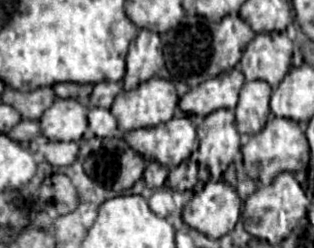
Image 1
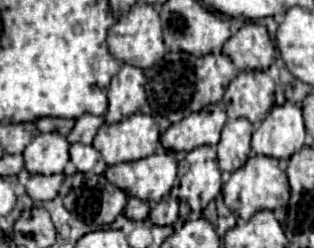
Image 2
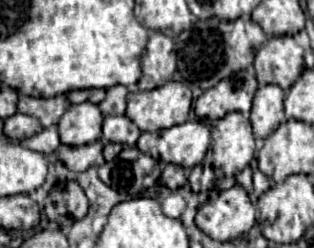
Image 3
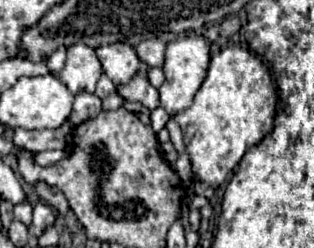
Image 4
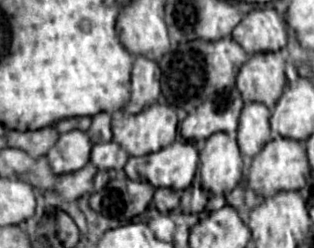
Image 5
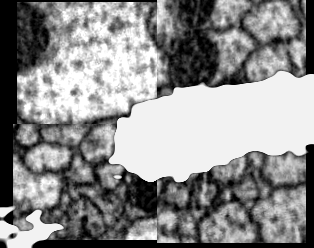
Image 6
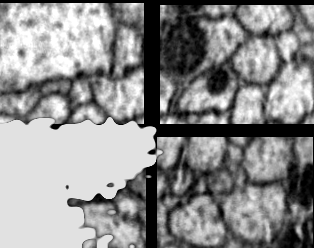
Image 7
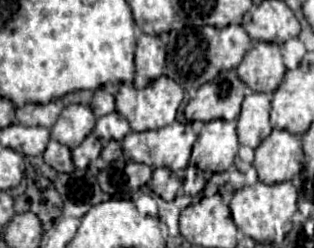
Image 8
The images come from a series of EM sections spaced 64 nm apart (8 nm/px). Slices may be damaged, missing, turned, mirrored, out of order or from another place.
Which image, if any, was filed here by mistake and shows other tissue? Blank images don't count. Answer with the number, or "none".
4

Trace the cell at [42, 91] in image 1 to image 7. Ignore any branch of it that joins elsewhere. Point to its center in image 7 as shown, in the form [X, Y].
[21, 104]

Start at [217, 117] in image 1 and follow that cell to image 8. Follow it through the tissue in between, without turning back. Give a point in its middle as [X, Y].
[218, 143]

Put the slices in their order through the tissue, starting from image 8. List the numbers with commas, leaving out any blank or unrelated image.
8, 7, 6, 5, 3, 2, 1

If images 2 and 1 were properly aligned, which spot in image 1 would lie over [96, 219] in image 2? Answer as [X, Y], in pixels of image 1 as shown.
[116, 183]

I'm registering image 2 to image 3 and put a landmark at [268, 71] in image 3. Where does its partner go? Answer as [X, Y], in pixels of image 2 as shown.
[237, 104]

